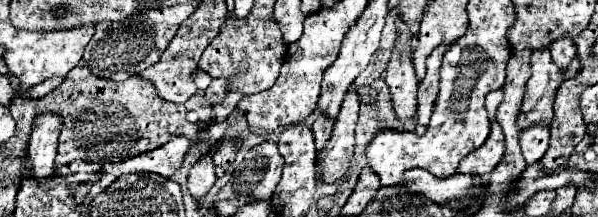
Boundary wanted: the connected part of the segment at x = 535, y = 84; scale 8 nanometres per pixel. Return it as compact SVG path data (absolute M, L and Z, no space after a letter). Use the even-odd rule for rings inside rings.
M543 47L541 51L535 49L531 53L531 71L535 73L527 81L527 93L517 125L521 129L533 125L551 127L555 91L561 81L567 81L581 71L581 63L575 57L569 67L557 67L549 55L549 49Z

